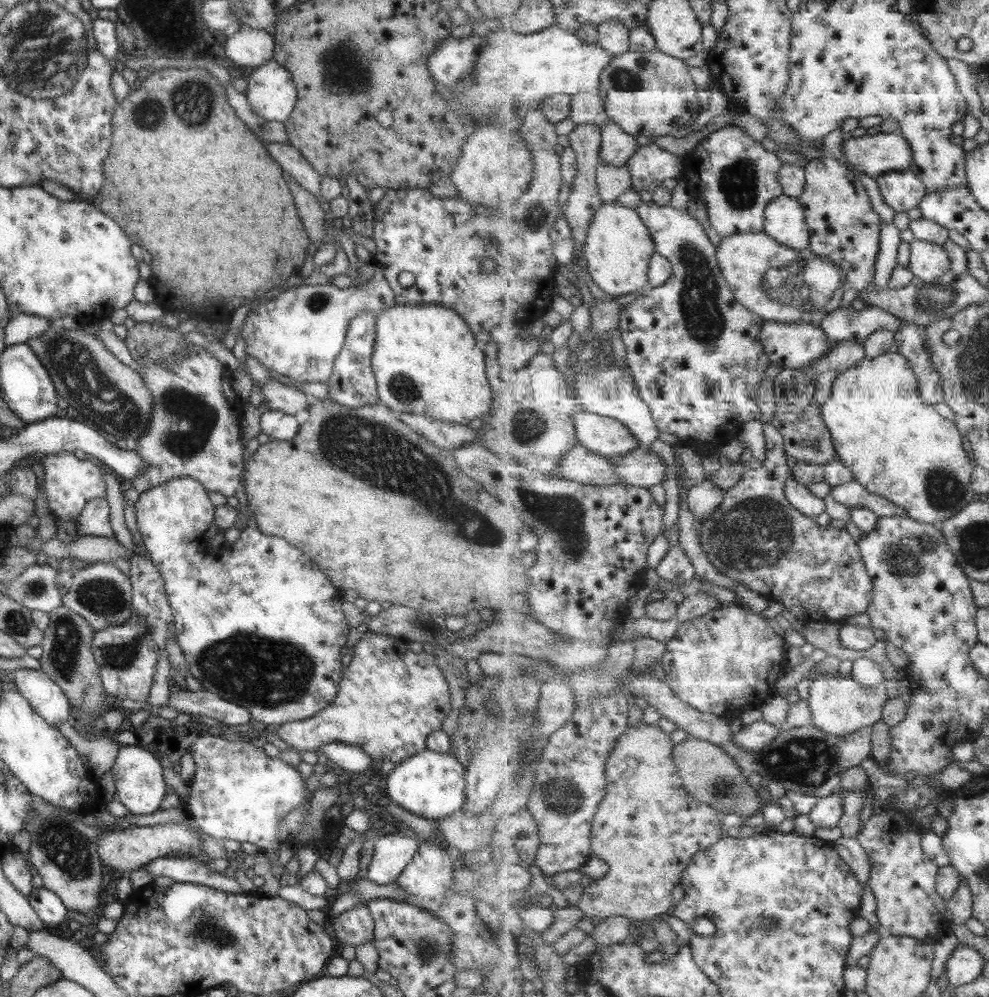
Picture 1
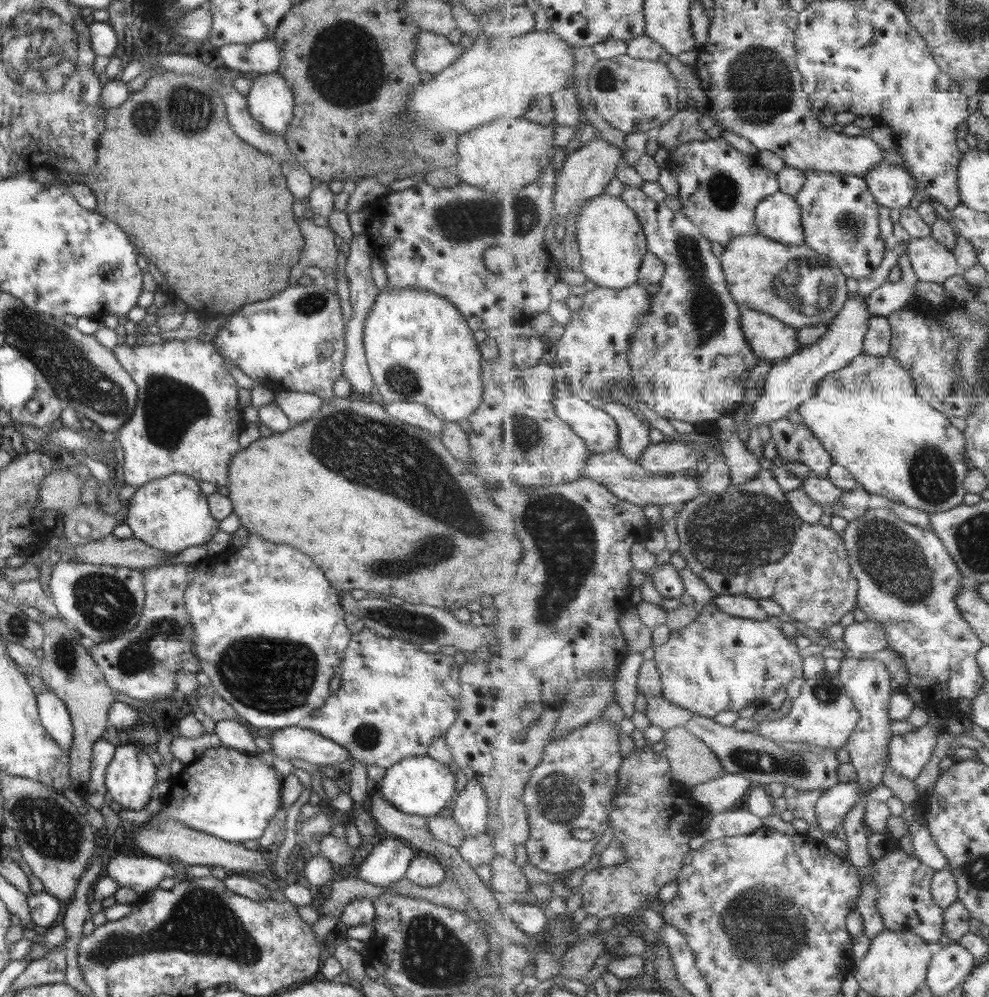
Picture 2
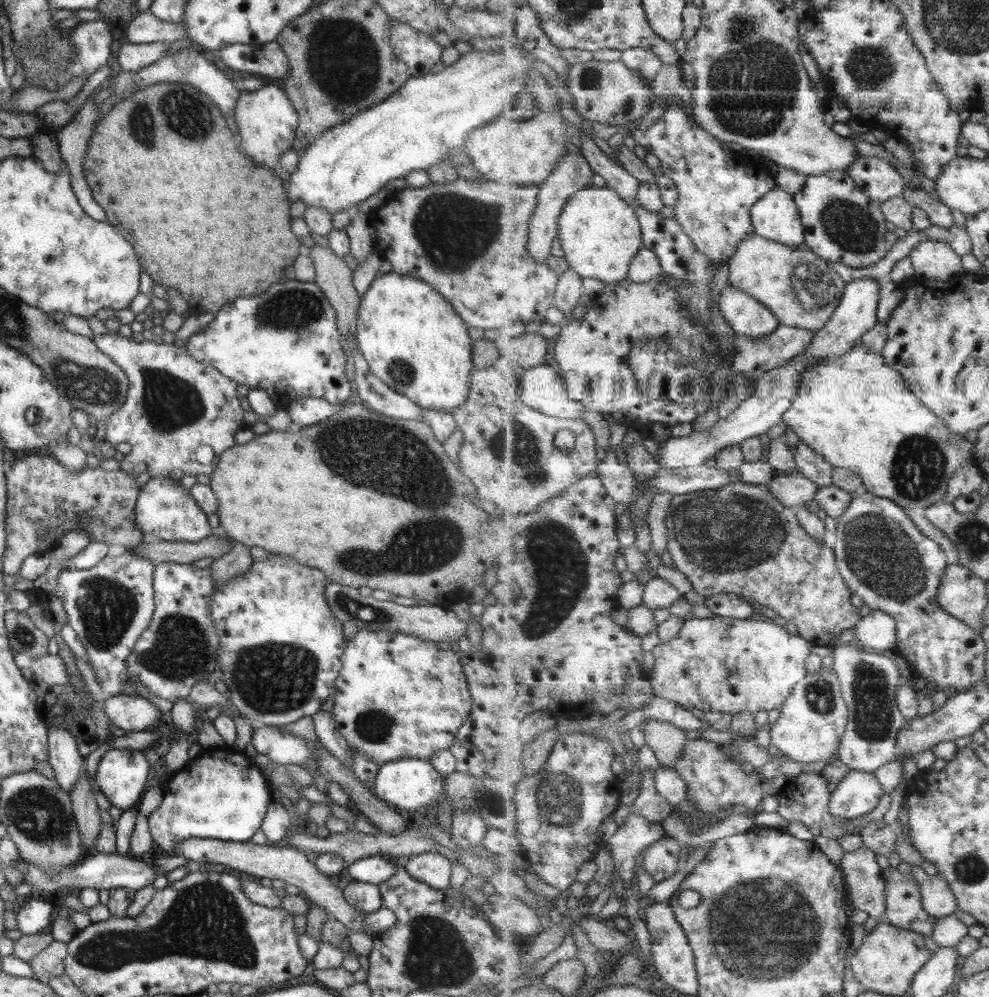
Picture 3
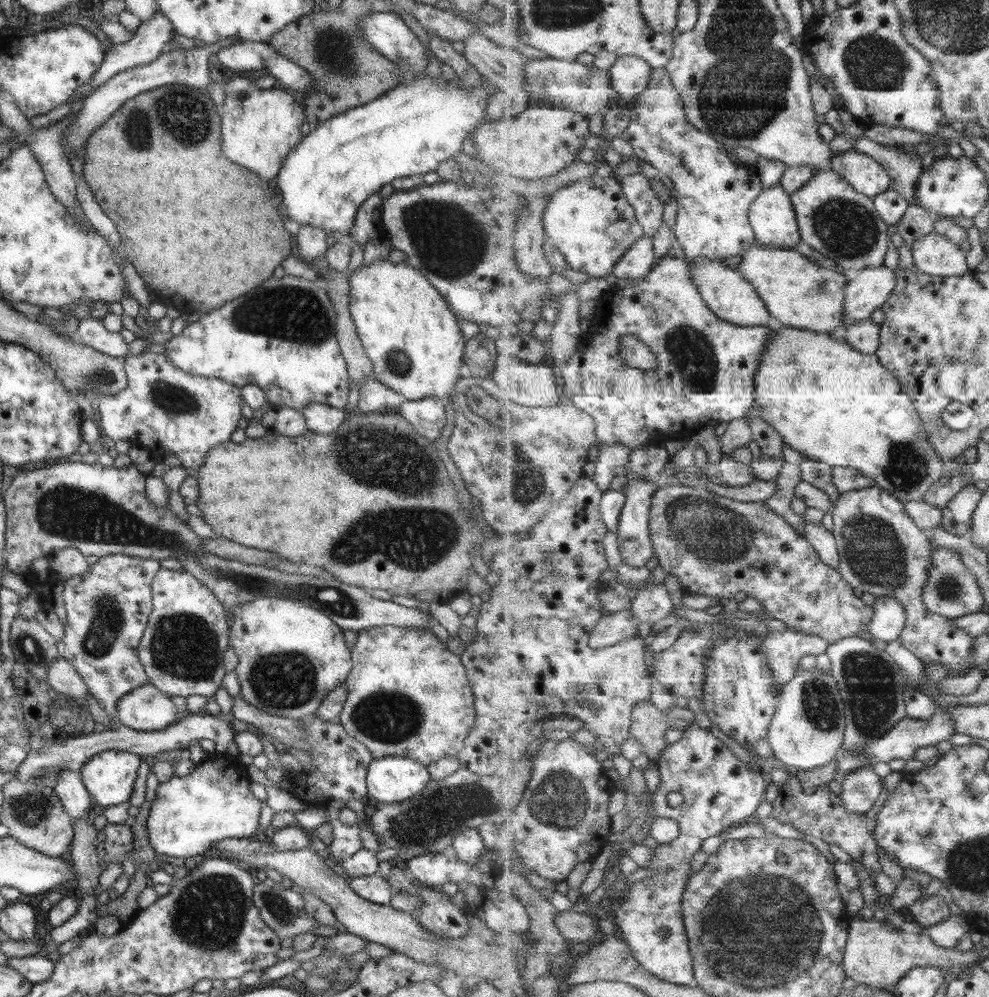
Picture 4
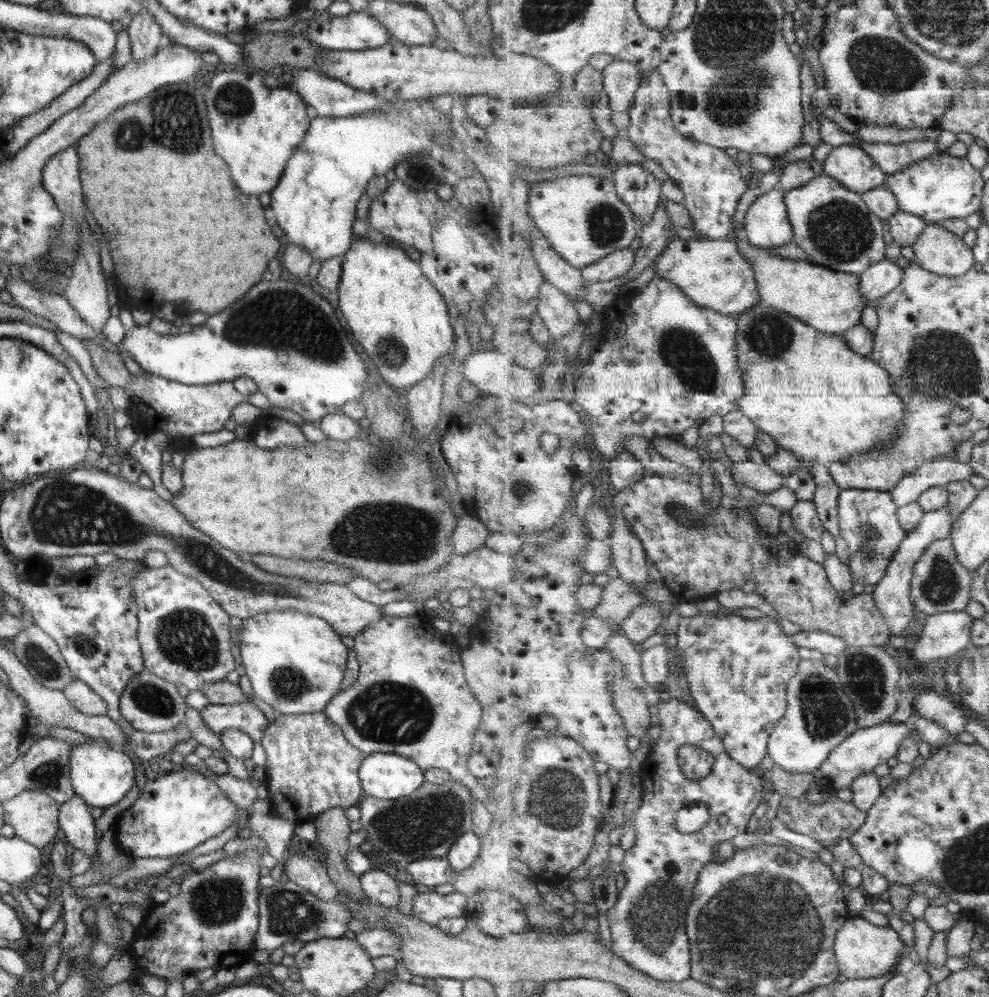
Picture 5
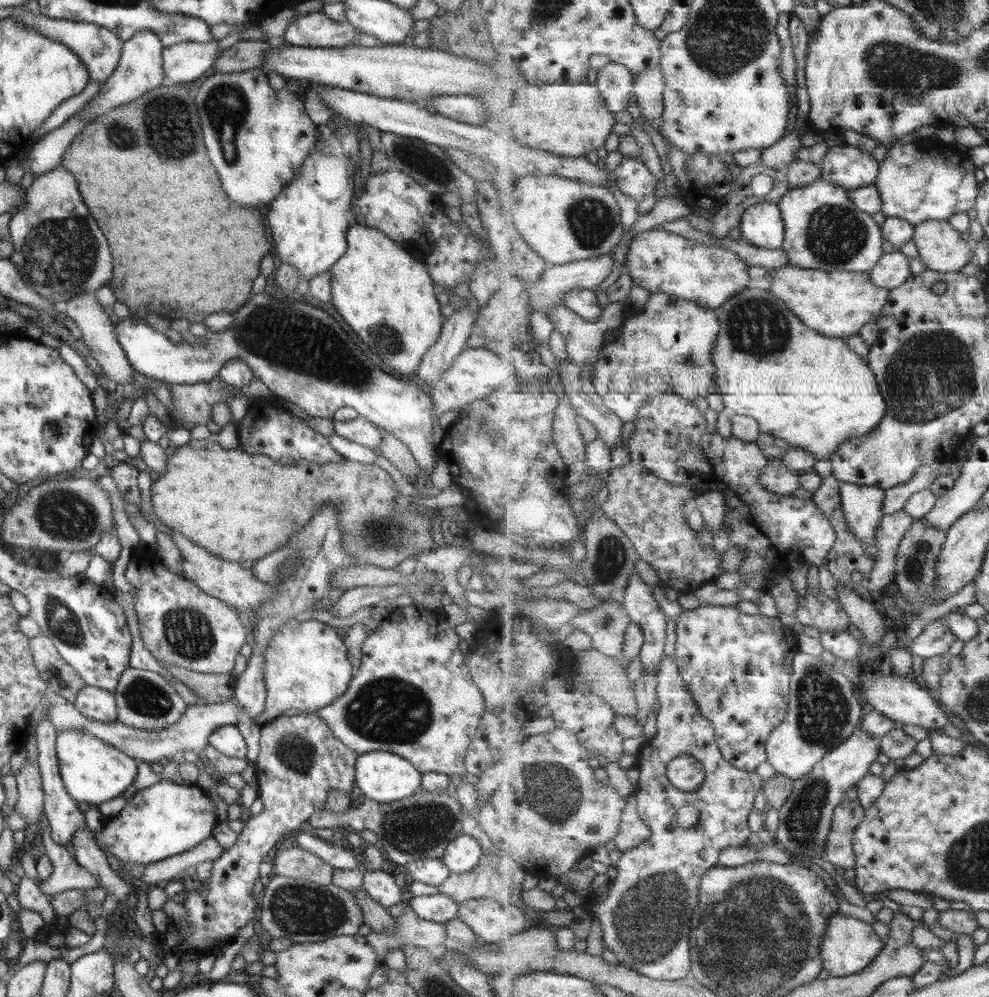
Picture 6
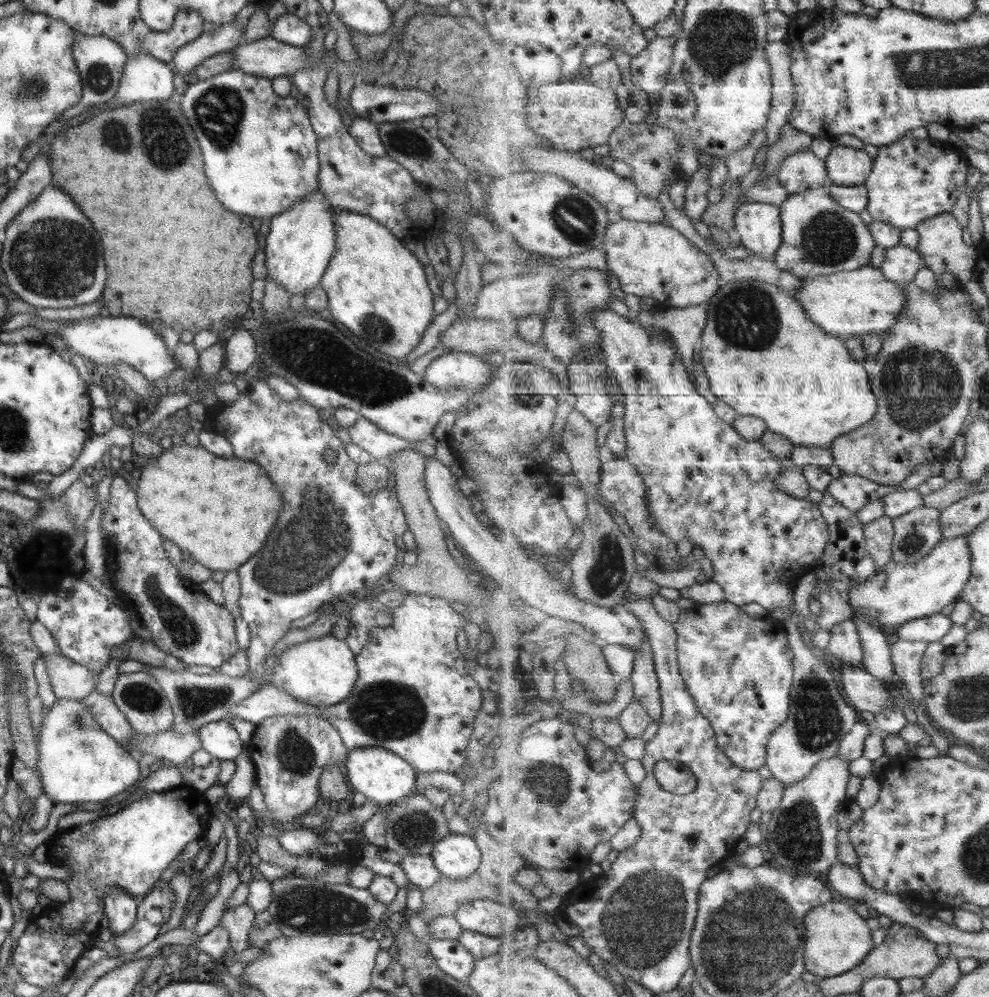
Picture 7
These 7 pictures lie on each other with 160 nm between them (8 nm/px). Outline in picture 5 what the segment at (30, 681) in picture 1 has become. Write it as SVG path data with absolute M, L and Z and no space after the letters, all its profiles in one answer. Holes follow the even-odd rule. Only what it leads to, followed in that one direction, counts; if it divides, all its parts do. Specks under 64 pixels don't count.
M74 794L69 800L59 803L57 823L59 830L63 832L63 836L67 840L67 844L76 850L83 850L93 860L96 856L95 827L94 818L91 817L89 811L89 806L82 801L82 798Z

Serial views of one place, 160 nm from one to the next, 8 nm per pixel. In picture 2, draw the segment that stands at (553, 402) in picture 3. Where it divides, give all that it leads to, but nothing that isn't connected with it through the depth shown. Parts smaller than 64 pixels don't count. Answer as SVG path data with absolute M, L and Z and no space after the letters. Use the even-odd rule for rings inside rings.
M557 376L556 413L568 422L581 438L586 440L593 453L618 450L619 427L617 421L602 407L596 408L589 401L575 396L570 385Z

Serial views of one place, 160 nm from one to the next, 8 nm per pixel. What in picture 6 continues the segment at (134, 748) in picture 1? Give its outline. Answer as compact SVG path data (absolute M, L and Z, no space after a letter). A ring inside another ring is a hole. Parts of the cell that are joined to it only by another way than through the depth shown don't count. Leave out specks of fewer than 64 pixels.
M63 729L57 731L54 745L58 773L65 792L77 803L85 802L97 806L111 798L121 797L121 793L135 780L137 760L129 758L92 734L79 729Z

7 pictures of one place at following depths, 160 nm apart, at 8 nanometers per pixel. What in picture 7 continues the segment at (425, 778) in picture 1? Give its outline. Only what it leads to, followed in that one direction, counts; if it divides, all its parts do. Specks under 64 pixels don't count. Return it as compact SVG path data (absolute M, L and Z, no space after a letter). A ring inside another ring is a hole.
M364 746L346 752L345 776L353 791L363 794L368 801L387 805L407 797L415 782L416 771L399 755L389 752L380 746Z

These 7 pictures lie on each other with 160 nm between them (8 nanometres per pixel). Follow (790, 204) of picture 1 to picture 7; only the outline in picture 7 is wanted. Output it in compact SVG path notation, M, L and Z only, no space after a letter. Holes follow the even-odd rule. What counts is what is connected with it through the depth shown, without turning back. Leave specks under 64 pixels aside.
M753 203L743 204L735 215L736 230L740 234L741 242L752 252L764 259L776 260L777 251L783 244L782 216L780 207L773 204Z

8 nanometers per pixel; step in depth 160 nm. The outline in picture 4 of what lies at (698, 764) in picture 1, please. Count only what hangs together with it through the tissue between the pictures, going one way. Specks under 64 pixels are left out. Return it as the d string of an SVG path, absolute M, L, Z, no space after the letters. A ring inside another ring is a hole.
M649 700L634 706L632 719L630 733L643 743L648 758L653 762L658 761L669 746L665 742L665 732L670 728L668 715Z

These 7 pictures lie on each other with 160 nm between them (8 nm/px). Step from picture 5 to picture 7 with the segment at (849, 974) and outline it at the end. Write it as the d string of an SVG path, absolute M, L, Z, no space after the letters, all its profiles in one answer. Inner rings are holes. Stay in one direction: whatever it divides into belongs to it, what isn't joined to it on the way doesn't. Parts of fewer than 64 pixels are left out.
M831 901L809 910L804 920L806 924L805 966L816 979L839 976L855 969L876 947L867 920L855 912L848 902Z

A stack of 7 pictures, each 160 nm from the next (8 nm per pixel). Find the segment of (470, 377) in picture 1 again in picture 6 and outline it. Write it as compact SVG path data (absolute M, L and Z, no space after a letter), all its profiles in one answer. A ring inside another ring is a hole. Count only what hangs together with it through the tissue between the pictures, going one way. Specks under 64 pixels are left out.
M354 223L345 229L345 242L345 252L328 270L330 303L389 368L403 377L413 375L423 353L437 342L443 322L427 269L380 230Z

